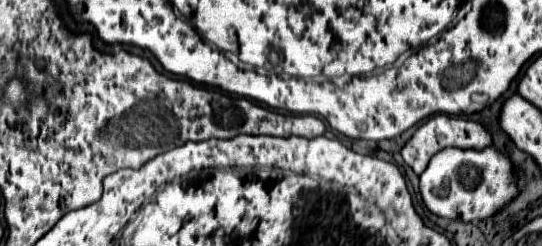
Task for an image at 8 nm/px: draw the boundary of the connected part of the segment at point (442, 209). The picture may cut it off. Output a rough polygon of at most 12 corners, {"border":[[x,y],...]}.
{"border":[[445,148],[419,176],[425,206],[477,222],[517,196],[509,158]]}

